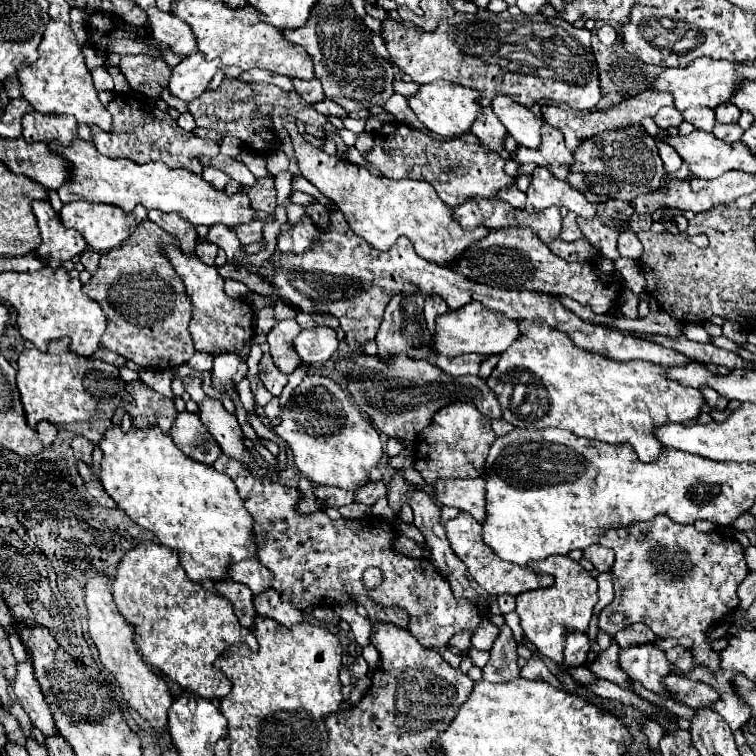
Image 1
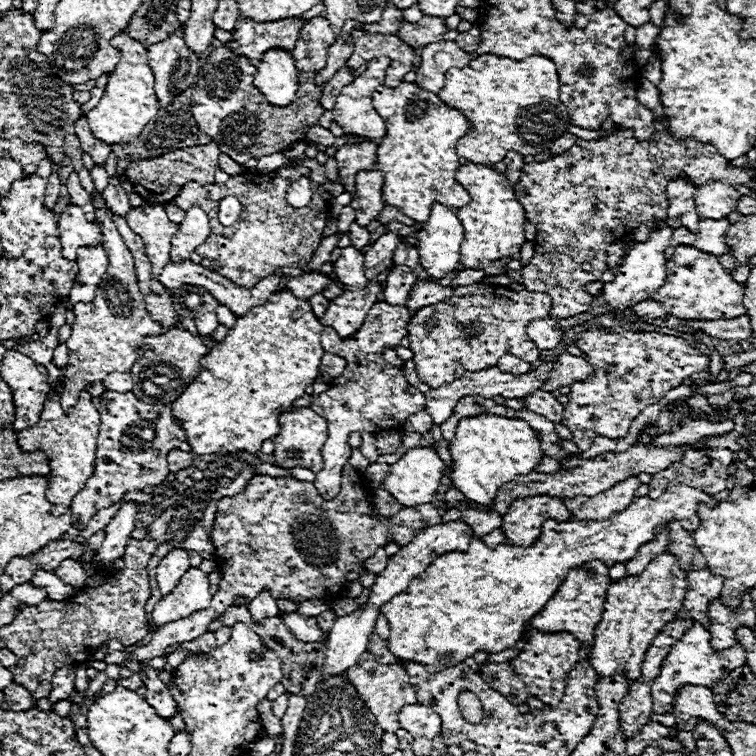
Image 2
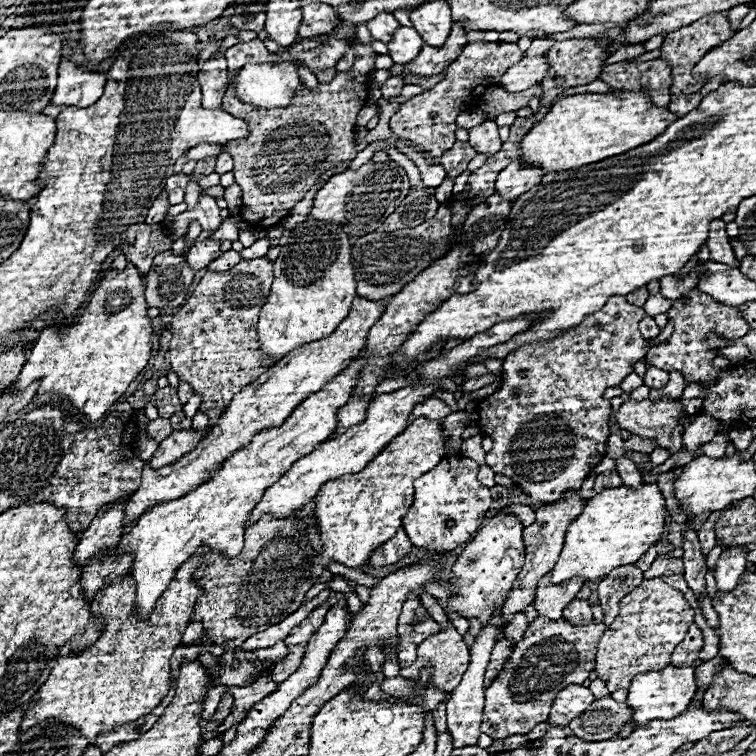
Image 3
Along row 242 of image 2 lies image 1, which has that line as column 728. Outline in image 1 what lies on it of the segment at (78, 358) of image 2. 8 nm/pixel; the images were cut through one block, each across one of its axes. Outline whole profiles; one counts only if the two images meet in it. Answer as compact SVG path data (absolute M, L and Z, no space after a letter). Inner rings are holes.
M730 102L716 106L714 112L716 112L716 122L722 122L722 124L734 124L740 118L740 110Z

